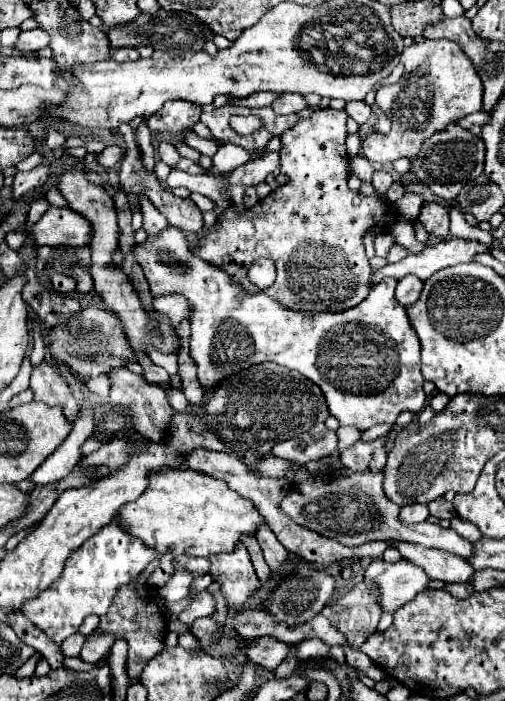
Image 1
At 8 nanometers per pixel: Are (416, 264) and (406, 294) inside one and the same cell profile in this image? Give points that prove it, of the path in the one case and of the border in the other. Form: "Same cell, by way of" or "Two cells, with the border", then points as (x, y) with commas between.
Two cells, with the border (398, 282), (399, 279), (402, 279), (407, 275), (417, 276), (421, 281), (424, 282)

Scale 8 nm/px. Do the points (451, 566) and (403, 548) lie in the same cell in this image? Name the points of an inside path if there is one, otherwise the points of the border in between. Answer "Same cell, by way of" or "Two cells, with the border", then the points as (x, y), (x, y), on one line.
Same cell, by way of (443, 568)

